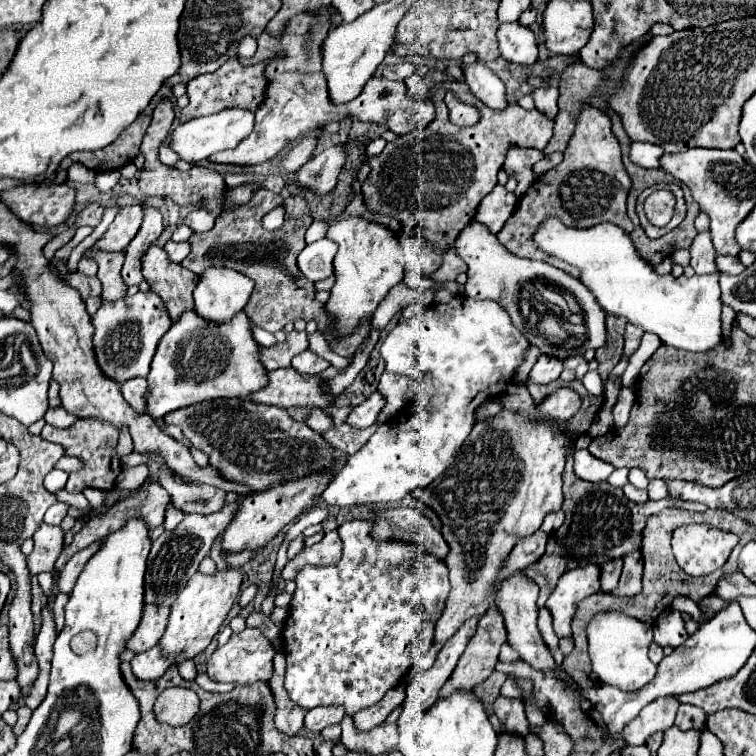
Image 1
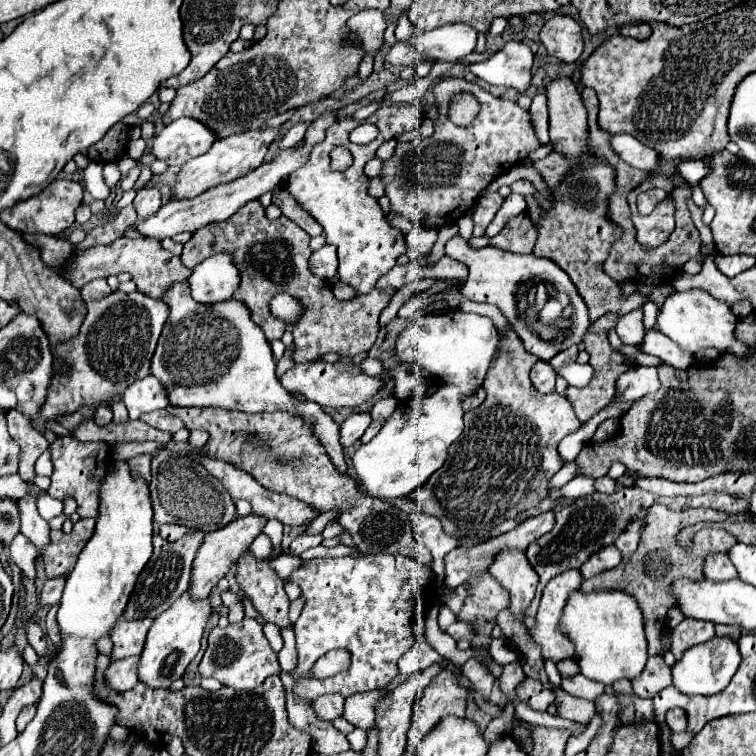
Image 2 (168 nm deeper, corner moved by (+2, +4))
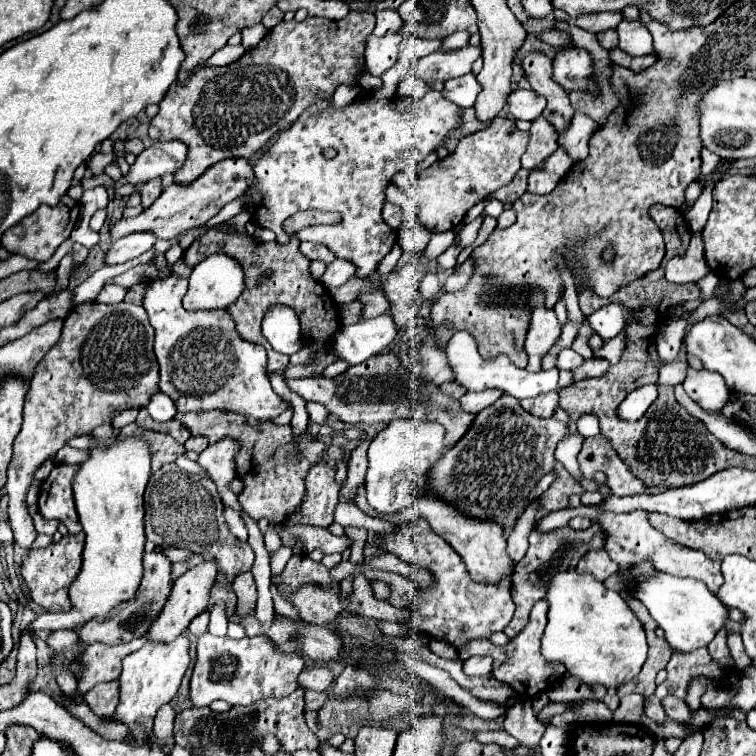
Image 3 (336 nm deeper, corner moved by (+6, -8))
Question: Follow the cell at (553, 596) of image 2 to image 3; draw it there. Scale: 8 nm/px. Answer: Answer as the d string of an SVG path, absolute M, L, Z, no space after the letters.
M538 600L530 612L530 622L528 626L516 636L512 638L506 646L494 646L490 640L474 640L472 644L466 644L460 650L460 660L470 658L470 656L492 656L494 658L494 668L492 668L492 676L500 682L510 684L522 698L534 698L538 692L548 690L554 682L560 680L560 676L564 676L566 668L560 662L548 662L544 660L544 656L540 654L540 640L544 634L544 628L548 624L548 600Z

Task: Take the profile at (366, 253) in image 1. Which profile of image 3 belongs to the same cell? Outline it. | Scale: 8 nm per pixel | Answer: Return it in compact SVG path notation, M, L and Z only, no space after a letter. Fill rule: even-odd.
M428 92L424 98L416 102L416 106L400 114L394 110L392 100L372 102L372 96L366 96L362 100L354 100L342 110L334 110L332 102L320 100L312 108L308 108L288 130L280 134L276 144L264 154L256 166L256 182L258 188L252 194L246 210L252 214L254 222L262 228L270 228L276 232L276 240L280 244L288 242L288 234L284 232L282 224L288 216L300 212L300 210L324 210L324 212L338 212L342 216L342 222L328 224L328 226L310 226L302 228L294 236L298 240L310 240L328 246L336 258L344 258L356 266L358 278L372 276L380 264L380 260L392 250L392 246L398 242L398 232L392 230L384 218L382 218L382 202L384 202L384 188L388 186L390 178L400 172L404 166L414 166L420 162L428 152L436 150L448 132L456 128L460 122L460 108L446 100L440 92ZM324 148L334 148L338 154L336 158L328 160L322 156Z

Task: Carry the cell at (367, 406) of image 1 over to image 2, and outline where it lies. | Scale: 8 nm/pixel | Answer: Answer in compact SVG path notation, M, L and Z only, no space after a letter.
M350 414L346 418L346 422L340 426L340 444L342 448L350 448L360 436L364 434L364 430L370 424L370 414Z

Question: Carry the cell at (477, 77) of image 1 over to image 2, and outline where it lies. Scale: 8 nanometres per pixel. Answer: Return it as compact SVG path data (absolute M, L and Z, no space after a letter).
M462 22L446 24L430 32L418 32L410 44L420 46L436 62L456 62L476 48L476 30Z

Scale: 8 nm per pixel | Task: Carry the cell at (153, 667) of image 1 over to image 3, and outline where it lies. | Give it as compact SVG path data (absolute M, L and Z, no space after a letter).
M118 680L96 684L92 690L88 690L84 694L86 704L100 718L110 718L116 712L118 698L120 698L120 682Z

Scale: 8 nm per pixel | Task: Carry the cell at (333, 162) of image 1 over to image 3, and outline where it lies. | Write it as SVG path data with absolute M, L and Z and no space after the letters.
M302 242L300 244L300 250L310 258L310 260L322 260L322 262L332 262L334 260L334 254L326 248L326 246L316 246L312 242Z

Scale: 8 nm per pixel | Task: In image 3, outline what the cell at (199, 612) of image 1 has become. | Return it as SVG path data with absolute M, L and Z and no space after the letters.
M180 634L174 642L168 644L146 640L146 644L140 650L124 658L120 674L120 704L116 710L116 718L130 726L134 738L140 740L142 744L148 742L148 732L152 730L156 710L162 704L170 702L180 688L182 676L190 664L188 646L190 642L186 634Z

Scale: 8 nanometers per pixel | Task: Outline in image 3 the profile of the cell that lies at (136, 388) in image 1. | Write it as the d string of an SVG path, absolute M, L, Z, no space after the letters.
M156 392L150 396L150 402L144 406L150 414L152 420L156 422L166 422L166 420L172 420L176 416L176 406L172 404L170 396L162 394L162 392Z

